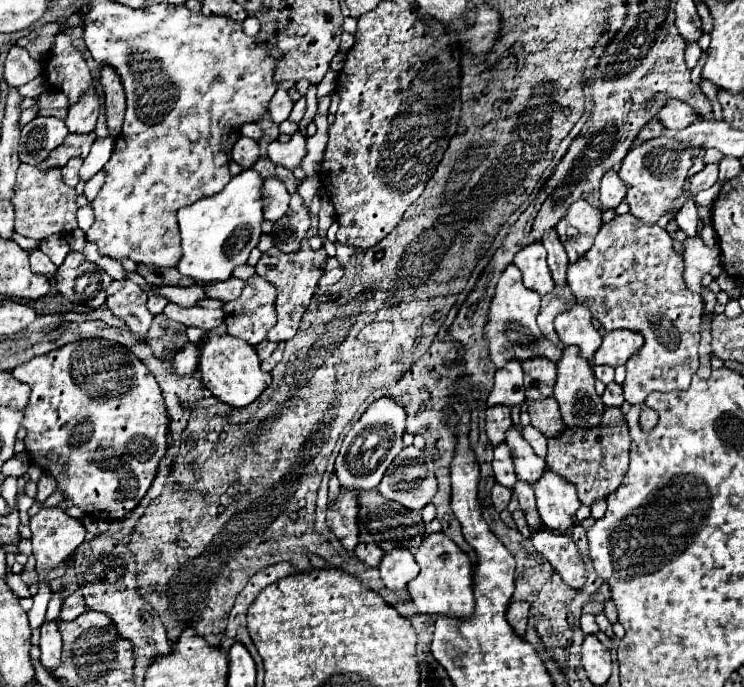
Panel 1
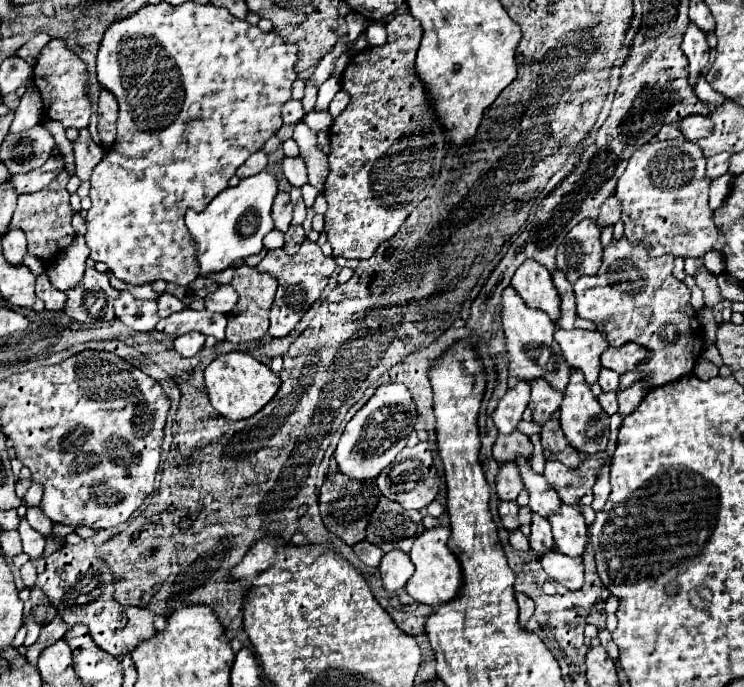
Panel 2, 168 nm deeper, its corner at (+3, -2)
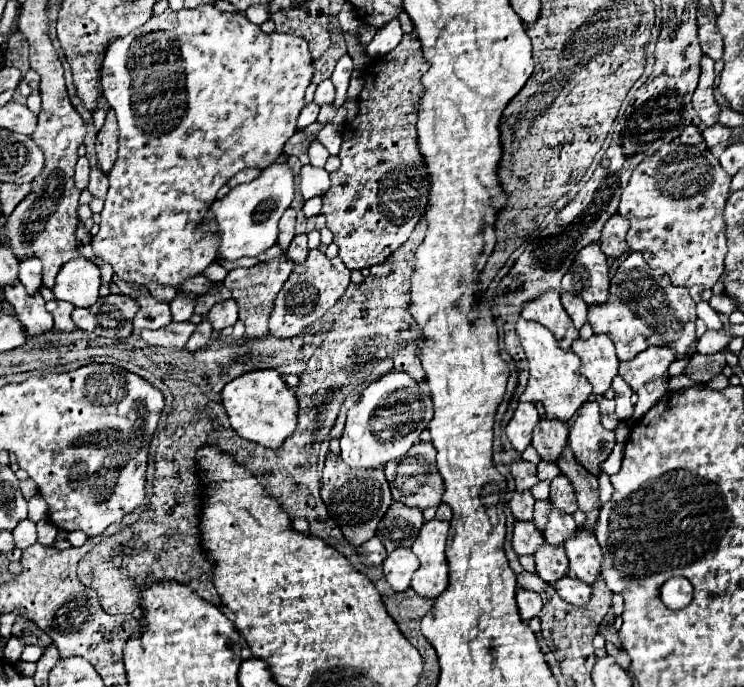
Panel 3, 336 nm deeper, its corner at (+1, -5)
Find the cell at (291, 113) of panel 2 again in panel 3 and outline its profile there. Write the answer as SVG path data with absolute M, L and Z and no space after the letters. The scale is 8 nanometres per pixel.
M314 102L308 104L308 106L304 106L302 112L300 112L300 116L298 116L298 128L306 128L308 124L312 124L316 120L316 116L318 116L318 110L320 110L320 106L314 104Z

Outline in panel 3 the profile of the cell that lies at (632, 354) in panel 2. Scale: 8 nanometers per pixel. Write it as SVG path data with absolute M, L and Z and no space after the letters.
M650 346L628 362L620 362L618 376L640 396L634 406L634 418L640 420L666 392L668 392L668 366L674 360L674 350L664 346Z

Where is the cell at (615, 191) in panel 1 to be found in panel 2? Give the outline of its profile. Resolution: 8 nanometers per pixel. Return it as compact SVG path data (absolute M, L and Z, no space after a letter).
M612 195L604 201L604 205L600 209L600 217L596 219L596 225L600 225L600 229L604 229L608 225L616 225L618 219L620 219L620 201Z

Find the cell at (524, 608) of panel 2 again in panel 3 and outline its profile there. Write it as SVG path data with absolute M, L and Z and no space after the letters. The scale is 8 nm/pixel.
M518 588L516 602L518 602L518 610L520 610L520 616L522 616L524 622L534 618L542 610L542 600L536 592L528 592L528 590Z

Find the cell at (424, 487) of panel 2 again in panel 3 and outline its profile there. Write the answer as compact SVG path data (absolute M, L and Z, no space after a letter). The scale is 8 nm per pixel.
M418 442L410 448L410 452L398 460L392 460L384 466L386 480L390 484L392 496L396 502L402 502L410 508L426 510L430 506L438 506L444 494L444 480L436 468L436 448L430 442Z

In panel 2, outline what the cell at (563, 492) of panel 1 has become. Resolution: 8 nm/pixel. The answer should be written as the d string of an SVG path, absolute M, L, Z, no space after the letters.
M564 505L550 519L556 549L568 557L582 557L588 545L588 525L578 507Z

